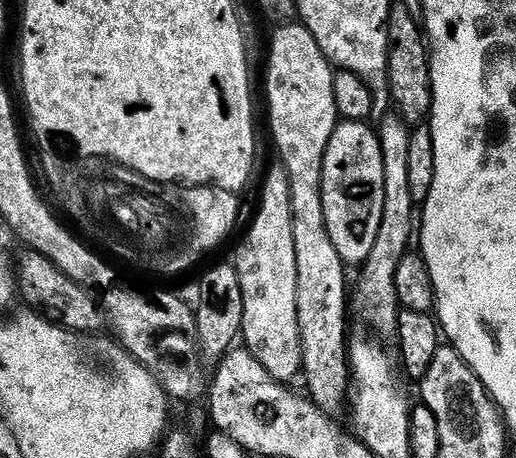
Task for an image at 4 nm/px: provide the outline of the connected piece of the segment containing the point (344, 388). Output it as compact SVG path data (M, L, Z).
M299 22L275 28L272 52L268 55L268 119L272 122L272 139L280 146L284 158L283 170L288 177L288 188L292 198L292 220L294 221L294 245L298 253L298 307L300 321L300 345L302 348L302 371L308 374L307 394L312 402L329 413L336 413L340 402L345 402L350 391L350 364L348 362L348 275L344 258L334 249L330 233L326 229L324 202L320 192L322 169L326 145L338 122L334 95L334 64L322 53L318 41L307 27Z

